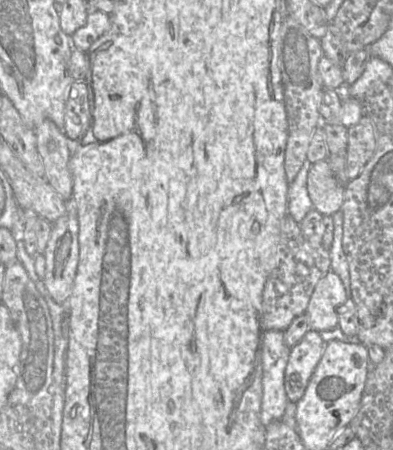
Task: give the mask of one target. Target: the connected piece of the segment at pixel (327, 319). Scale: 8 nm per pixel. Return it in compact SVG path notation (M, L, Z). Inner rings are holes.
M330 270L316 284L304 313L310 329L320 332L338 327L338 309L347 299L343 282Z

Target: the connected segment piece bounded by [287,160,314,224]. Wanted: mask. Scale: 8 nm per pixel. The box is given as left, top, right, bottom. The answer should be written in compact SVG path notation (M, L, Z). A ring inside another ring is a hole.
M306 160L288 188L287 214L298 224L314 209L307 191L307 175L311 165Z

